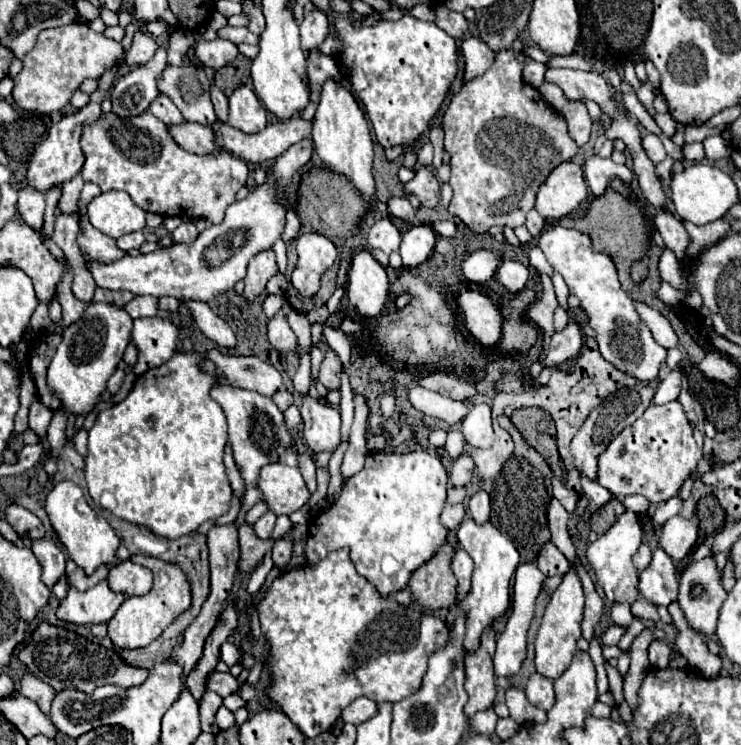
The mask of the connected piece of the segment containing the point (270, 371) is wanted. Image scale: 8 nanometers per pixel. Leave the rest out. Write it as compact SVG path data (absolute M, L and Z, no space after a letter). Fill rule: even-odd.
M212 349L208 351L208 359L212 359L220 373L224 373L236 387L258 391L270 397L282 383L280 373L270 363L264 363L258 357L226 357L220 351Z

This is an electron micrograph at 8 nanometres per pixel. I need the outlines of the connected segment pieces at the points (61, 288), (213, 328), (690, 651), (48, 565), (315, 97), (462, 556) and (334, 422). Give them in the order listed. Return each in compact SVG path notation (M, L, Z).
M68 267L64 279L58 283L58 289L56 289L56 299L62 305L62 323L64 323L64 327L68 327L74 321L78 321L80 315L84 313L84 309L88 307L86 301L80 301L80 299L76 299L72 295L70 285L72 285L72 269Z
M184 301L184 303L190 307L198 329L200 329L210 341L214 341L214 343L220 345L220 347L228 347L228 349L236 347L236 335L234 335L234 331L230 329L230 325L228 325L224 319L220 319L220 317L210 309L208 303L198 303L198 301Z
M678 601L668 605L668 613L672 615L672 623L676 627L674 643L680 649L680 653L688 659L690 669L702 677L712 677L712 679L718 677L720 667L722 667L720 657L712 655L706 647L704 637L690 627L688 619L684 619L684 611L680 611Z
M52 539L34 541L32 551L34 551L38 563L42 565L42 581L48 587L52 587L64 575L66 559L64 559L62 551L56 547L56 543Z
M316 49L316 51L312 51L308 55L308 61L306 61L306 79L308 79L308 87L310 87L310 103L304 107L304 111L300 113L300 117L310 121L314 117L314 113L316 113L324 81L332 79L332 81L340 83L342 75L338 71L336 61L330 55L324 55L320 49Z
M458 549L454 559L452 559L452 571L458 579L458 599L456 599L456 605L464 599L464 595L468 595L470 591L470 577L472 577L472 569L474 569L474 563L472 563L472 557L464 551L464 549Z
M304 393L300 407L304 419L304 437L314 453L334 451L340 445L340 413L324 407L310 393Z

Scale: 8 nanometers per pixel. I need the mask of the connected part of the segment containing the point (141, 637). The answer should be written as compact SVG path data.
M130 555L130 561L144 565L154 573L154 587L144 597L128 597L120 605L118 613L108 621L108 637L120 649L138 649L150 645L180 613L184 613L190 607L192 601L186 575L180 571L180 567L150 555Z

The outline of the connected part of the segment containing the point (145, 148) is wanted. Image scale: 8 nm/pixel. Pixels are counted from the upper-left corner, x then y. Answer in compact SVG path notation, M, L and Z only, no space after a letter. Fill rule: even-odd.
M150 111L136 117L118 117L102 113L100 119L82 131L80 147L84 151L84 181L96 183L102 191L126 191L144 211L168 217L210 219L222 223L226 209L236 201L236 193L246 185L248 167L238 157L220 151L216 157L184 151L168 133L168 127Z

